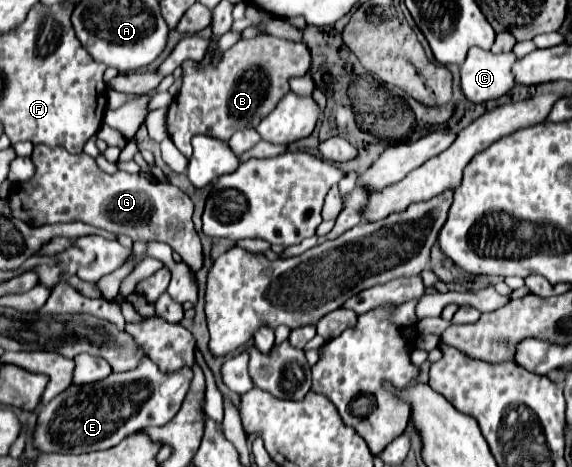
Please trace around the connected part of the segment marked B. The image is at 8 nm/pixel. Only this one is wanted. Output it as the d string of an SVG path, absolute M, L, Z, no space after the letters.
M257 35L253 39L237 41L229 51L225 51L221 63L217 67L209 65L203 71L195 71L191 61L183 63L183 87L175 97L175 105L169 107L167 131L177 149L191 157L191 137L197 133L217 137L227 141L239 127L257 127L263 117L267 117L289 93L289 79L303 77L311 67L311 53L305 43L295 43L289 39L279 39L273 35Z

